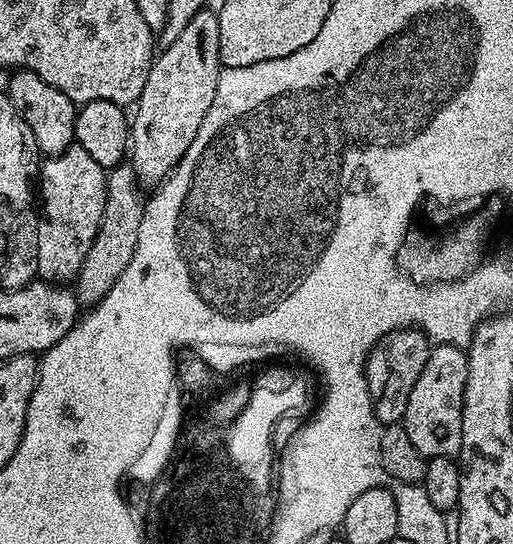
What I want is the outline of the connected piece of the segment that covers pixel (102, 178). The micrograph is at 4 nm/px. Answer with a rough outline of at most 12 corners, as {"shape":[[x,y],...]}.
{"shape":[[77,142],[40,164],[38,276],[65,285],[98,233],[107,169]]}

